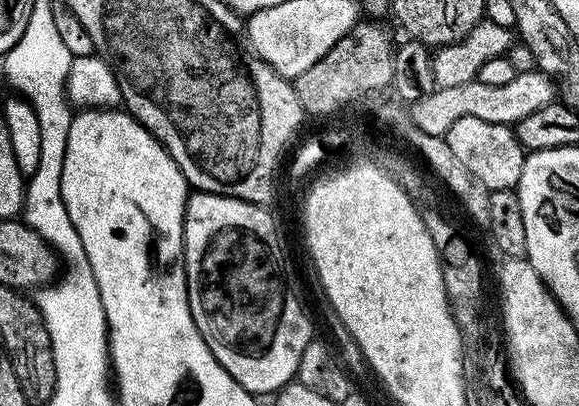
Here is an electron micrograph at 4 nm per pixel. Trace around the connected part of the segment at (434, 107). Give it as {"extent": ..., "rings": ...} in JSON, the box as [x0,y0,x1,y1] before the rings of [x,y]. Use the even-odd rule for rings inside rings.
{"extent":[409,72,556,137],"rings":[[[540,72],[515,73],[509,83],[500,87],[492,87],[489,83],[480,83],[477,79],[468,83],[460,83],[460,87],[435,88],[427,97],[413,102],[409,106],[409,120],[425,131],[427,135],[445,137],[447,131],[456,123],[456,119],[471,117],[484,119],[484,123],[500,123],[517,126],[524,115],[532,115],[532,111],[540,111],[556,101],[556,85],[547,74]]]}

